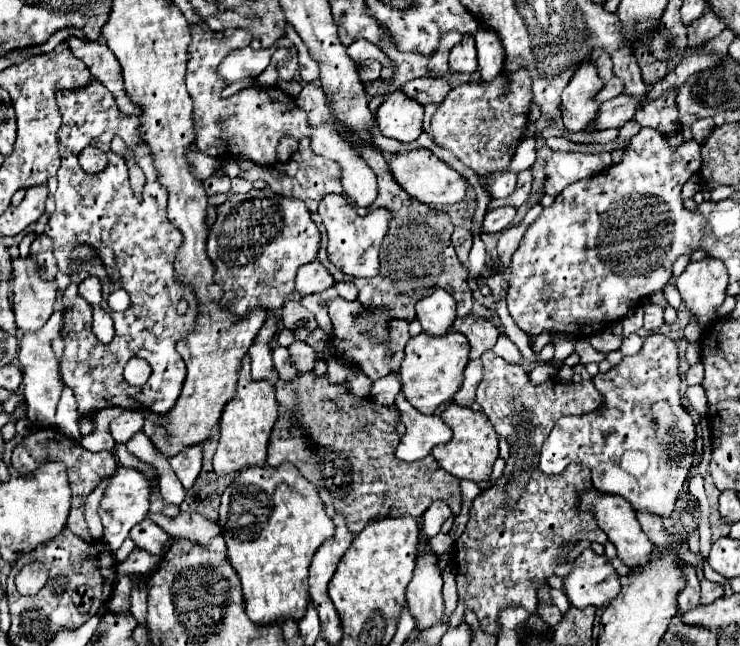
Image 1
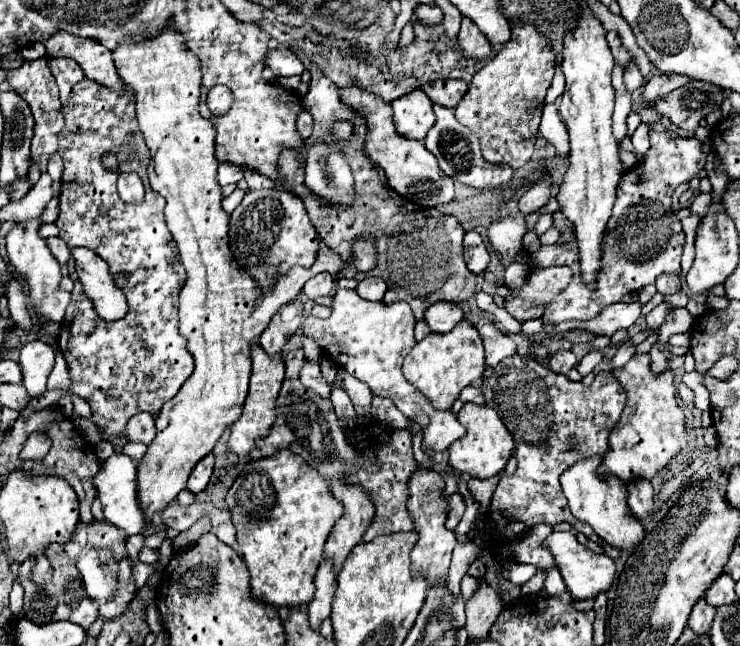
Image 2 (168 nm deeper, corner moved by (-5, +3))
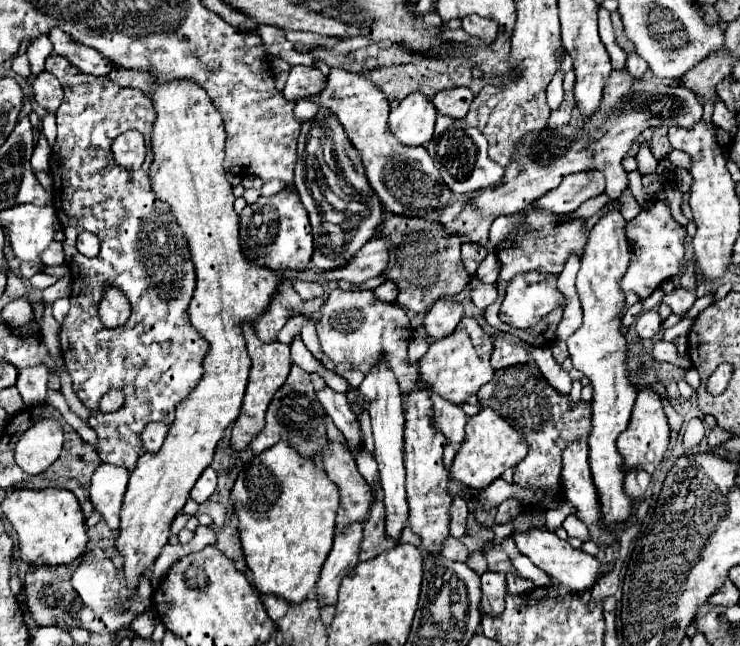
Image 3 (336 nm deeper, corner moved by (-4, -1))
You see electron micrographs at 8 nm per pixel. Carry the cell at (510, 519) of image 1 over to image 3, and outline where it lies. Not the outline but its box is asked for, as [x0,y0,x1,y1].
[478,363,590,509]

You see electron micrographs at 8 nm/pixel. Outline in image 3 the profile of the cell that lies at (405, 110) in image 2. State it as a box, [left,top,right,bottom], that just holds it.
[390,95,436,147]

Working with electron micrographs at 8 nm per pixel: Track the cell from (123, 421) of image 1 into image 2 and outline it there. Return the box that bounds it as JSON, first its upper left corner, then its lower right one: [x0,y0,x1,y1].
[127,413,155,445]

